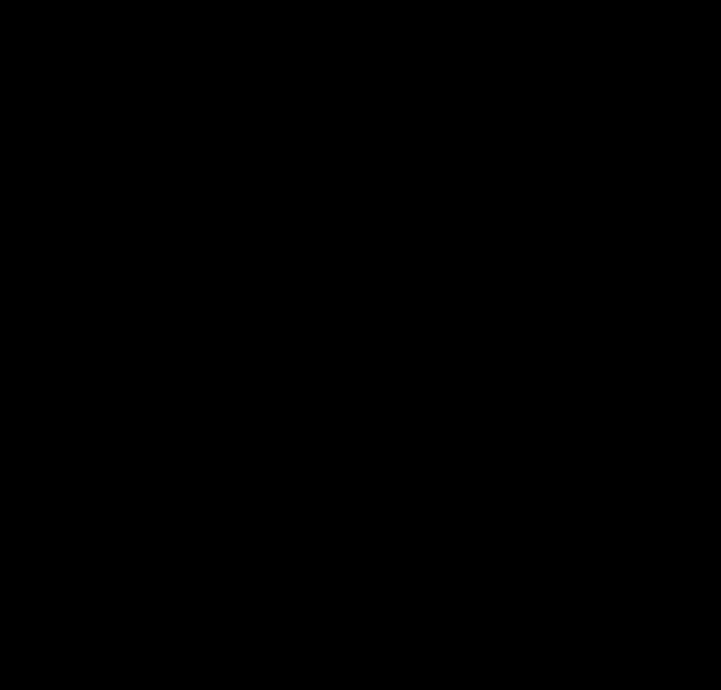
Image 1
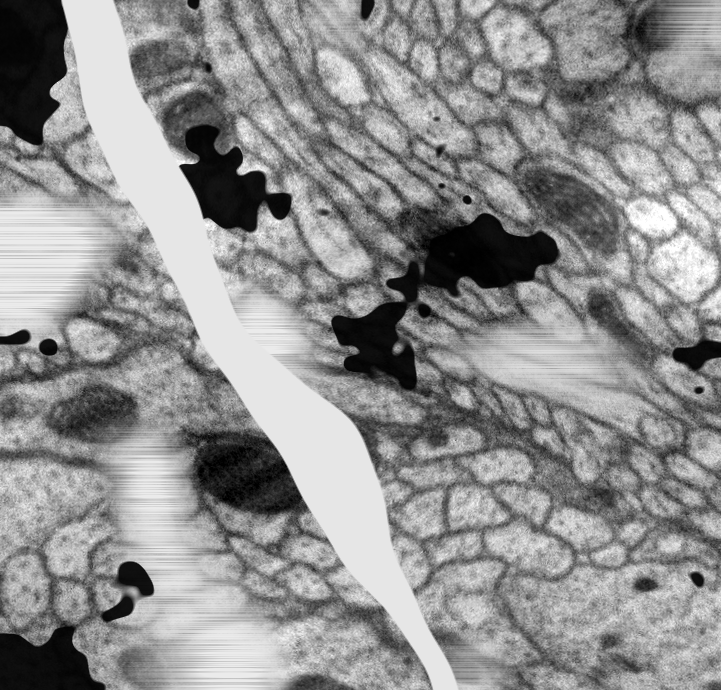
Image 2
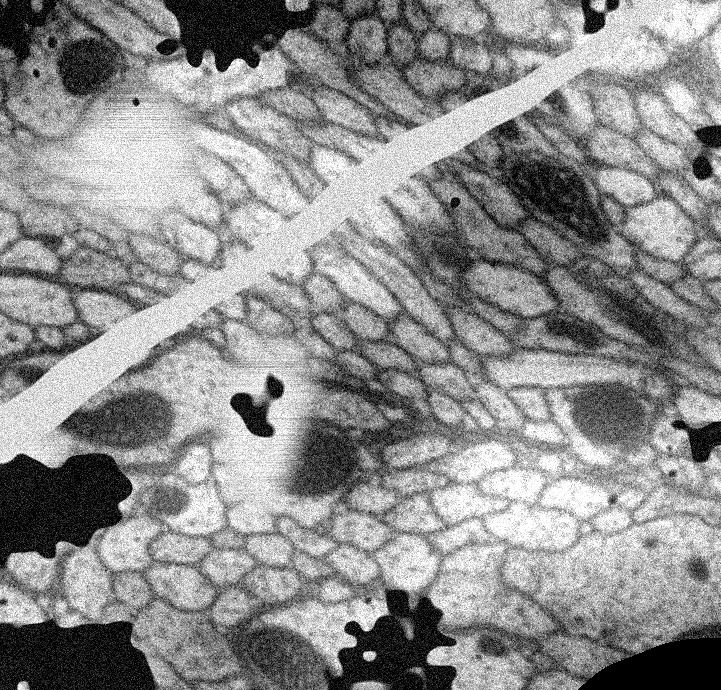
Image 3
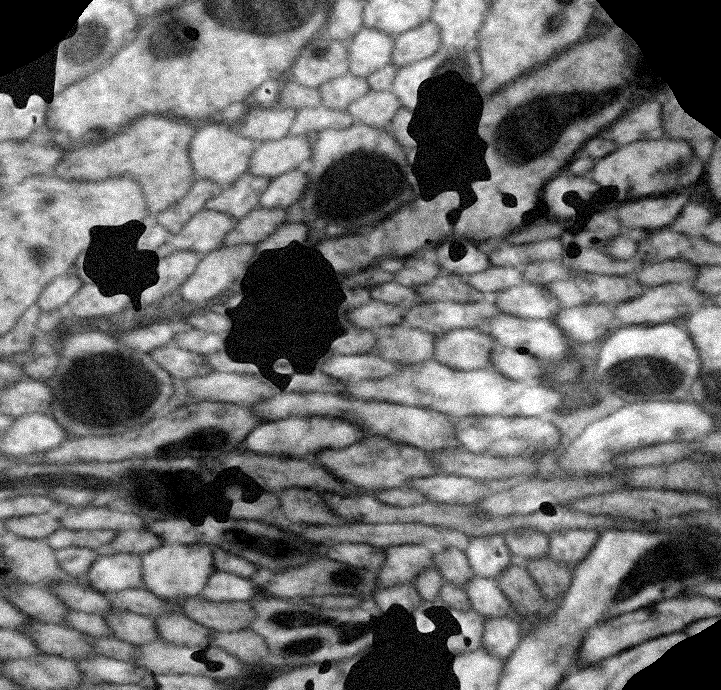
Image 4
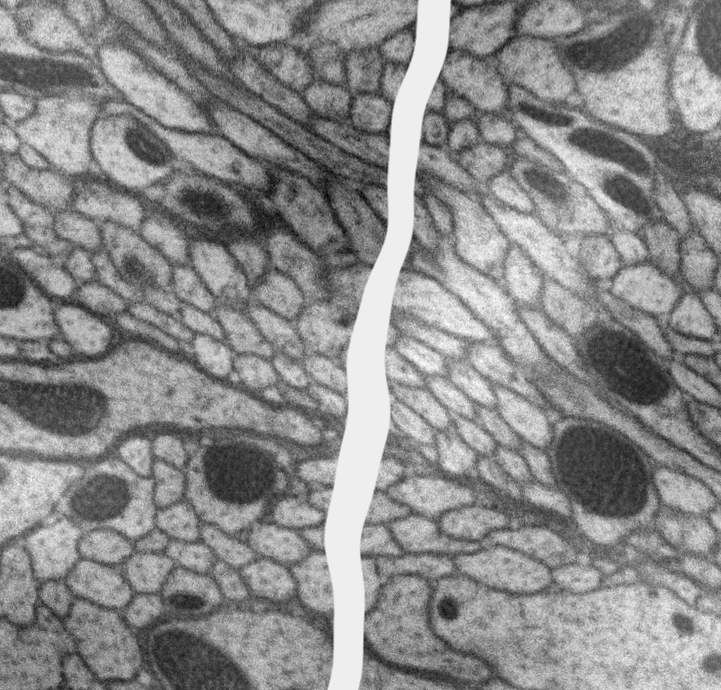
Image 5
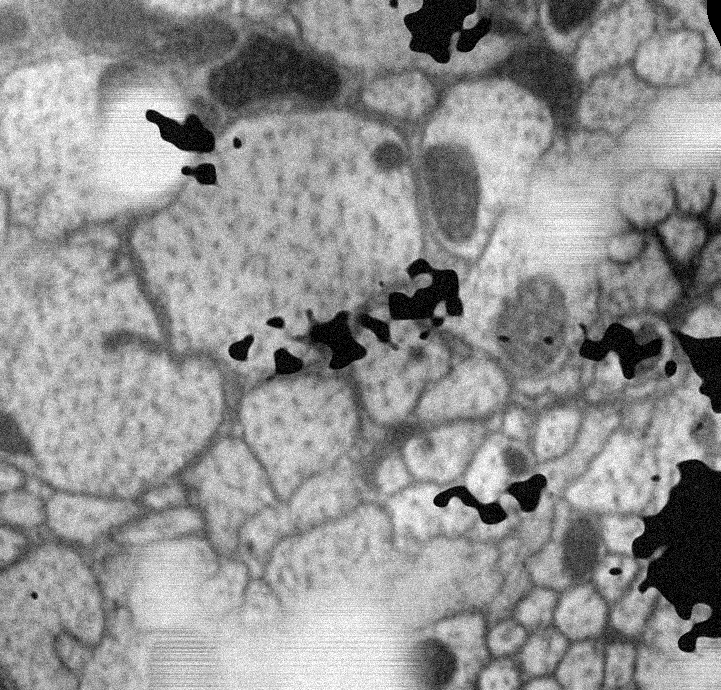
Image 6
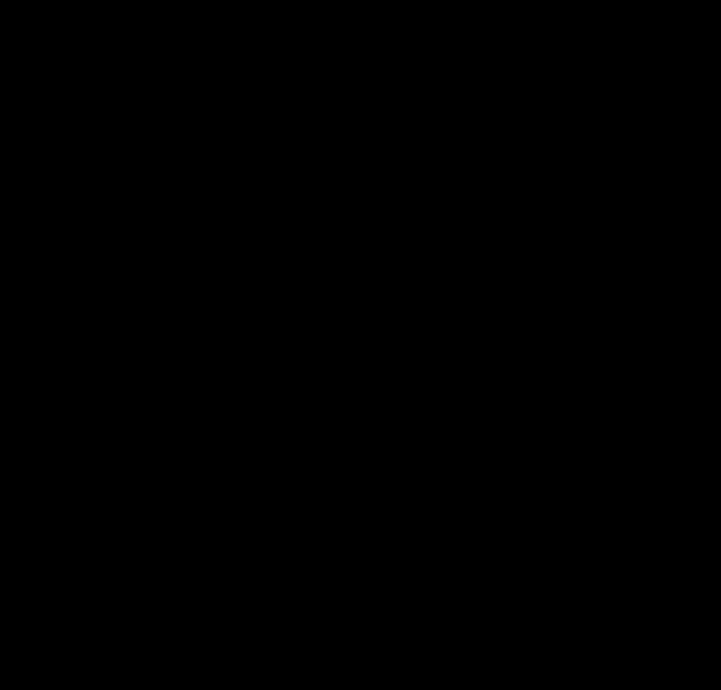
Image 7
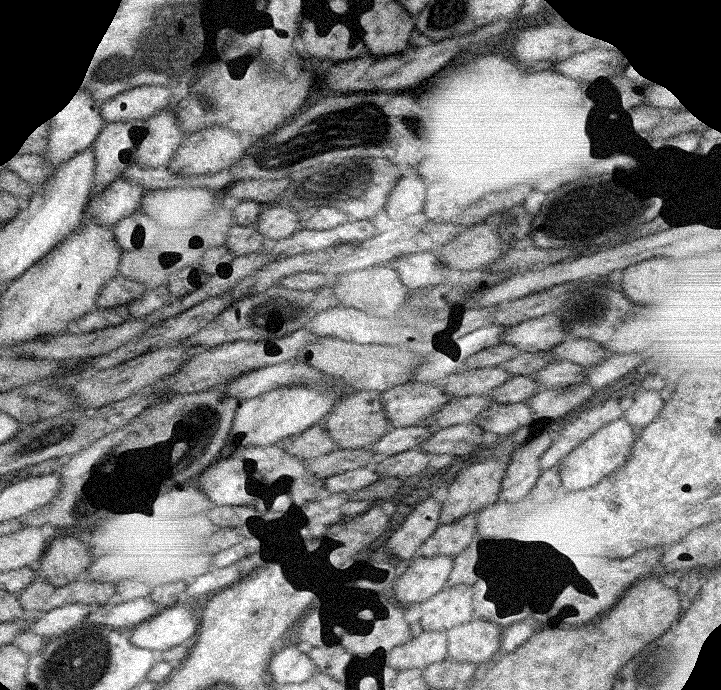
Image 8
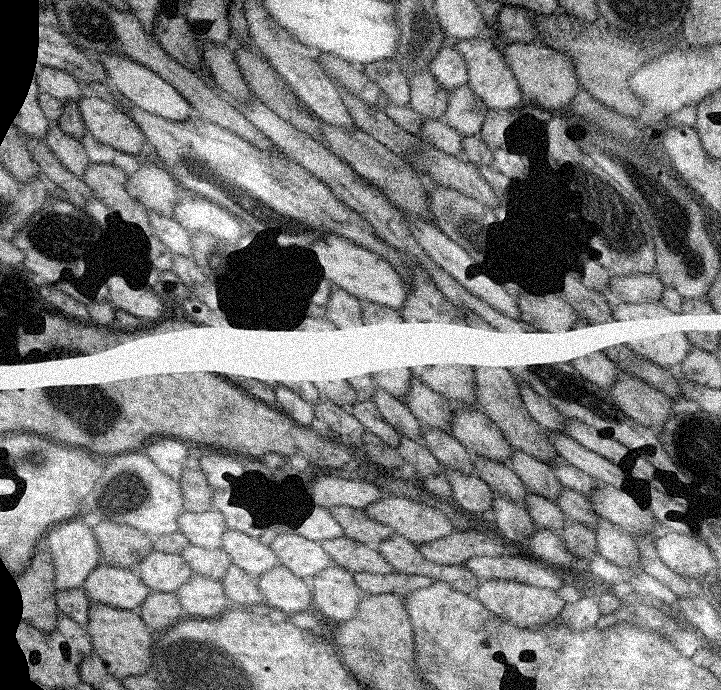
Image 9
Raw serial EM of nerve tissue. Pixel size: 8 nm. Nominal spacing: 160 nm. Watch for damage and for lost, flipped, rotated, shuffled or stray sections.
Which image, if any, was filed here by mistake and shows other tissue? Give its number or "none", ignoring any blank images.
6

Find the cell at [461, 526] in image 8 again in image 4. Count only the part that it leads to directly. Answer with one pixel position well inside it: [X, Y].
[258, 223]

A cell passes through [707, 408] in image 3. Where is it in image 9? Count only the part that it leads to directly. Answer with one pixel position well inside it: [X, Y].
[692, 558]

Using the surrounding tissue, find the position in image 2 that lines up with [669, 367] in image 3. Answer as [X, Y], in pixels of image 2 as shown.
[668, 414]

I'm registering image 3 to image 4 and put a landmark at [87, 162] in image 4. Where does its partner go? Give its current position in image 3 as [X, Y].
[511, 625]

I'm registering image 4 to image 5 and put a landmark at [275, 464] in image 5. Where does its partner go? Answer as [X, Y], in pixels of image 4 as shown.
[338, 209]

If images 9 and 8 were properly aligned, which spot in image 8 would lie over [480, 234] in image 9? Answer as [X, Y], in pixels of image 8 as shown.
[297, 309]

